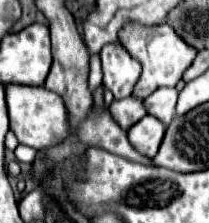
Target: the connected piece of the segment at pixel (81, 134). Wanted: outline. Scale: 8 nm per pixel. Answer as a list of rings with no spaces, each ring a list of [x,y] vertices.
[[[104,110],[102,114],[98,112],[90,112],[90,116],[82,122],[80,130],[78,130],[78,138],[88,144],[88,146],[98,146],[98,148],[104,148],[112,154],[120,154],[124,158],[130,158],[134,162],[140,162],[140,164],[152,164],[150,158],[146,156],[140,156],[128,142],[128,136],[126,132],[116,124],[112,122],[108,110]]]

